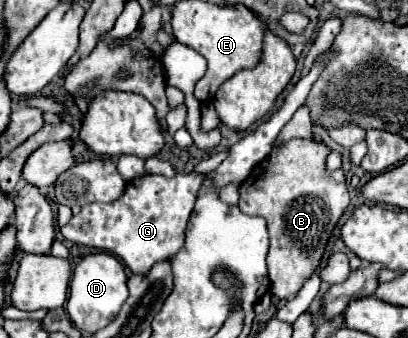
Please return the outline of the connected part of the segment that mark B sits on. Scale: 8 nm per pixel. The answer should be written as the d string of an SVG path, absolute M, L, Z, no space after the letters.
M293 138L287 144L273 148L273 152L251 170L251 174L241 184L239 190L241 212L249 216L261 216L267 220L267 230L271 238L271 248L267 254L271 294L277 296L279 300L295 296L301 290L301 286L311 278L311 274L319 268L329 236L349 206L349 192L347 192L343 170L327 172L325 168L327 154L329 148L324 144L317 144L313 139Z

